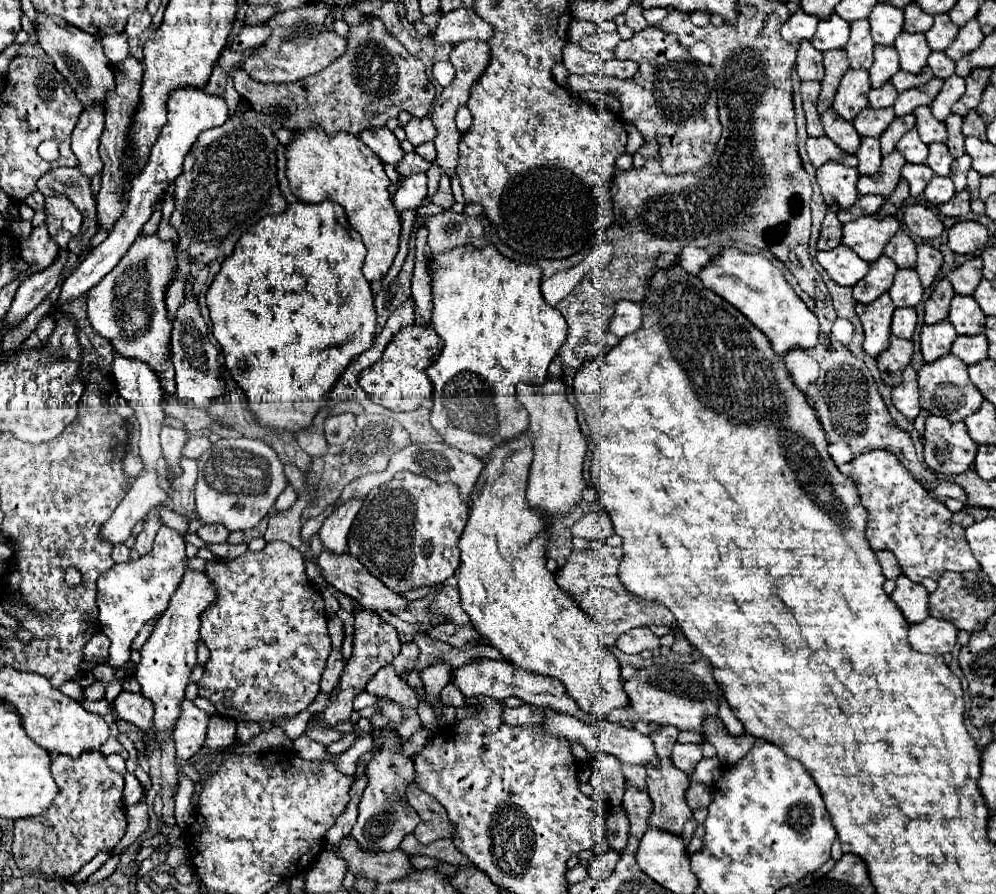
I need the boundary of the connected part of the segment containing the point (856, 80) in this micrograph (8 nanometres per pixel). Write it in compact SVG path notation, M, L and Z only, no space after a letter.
M848 70L838 86L834 98L834 110L844 120L854 120L858 112L868 108L868 92L870 92L870 76L868 70Z

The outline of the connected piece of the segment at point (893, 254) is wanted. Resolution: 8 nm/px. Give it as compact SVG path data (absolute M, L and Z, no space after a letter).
M904 230L894 234L894 238L886 244L884 254L888 258L892 258L898 264L898 268L914 268L916 266L916 244Z

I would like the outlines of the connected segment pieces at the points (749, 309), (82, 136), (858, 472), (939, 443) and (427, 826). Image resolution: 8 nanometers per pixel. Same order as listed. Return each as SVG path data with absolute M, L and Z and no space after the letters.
M726 248L720 256L712 260L712 264L708 264L698 274L698 278L712 292L722 296L732 306L736 306L758 330L762 330L778 356L786 356L790 350L796 348L812 350L816 346L818 342L816 314L808 310L808 306L784 280L782 272L776 266L772 266L772 262L766 260L762 254L746 254L738 252L736 248Z
M92 106L82 112L72 132L72 152L78 158L78 170L88 178L102 174L104 168L98 154L102 130L104 130L104 110L100 106Z
M872 450L844 464L840 472L854 480L862 506L868 512L866 540L870 548L894 552L902 574L906 574L912 582L922 582L922 578L938 580L946 570L980 570L980 564L972 556L964 538L964 528L948 524L952 512L932 498L896 456L886 450Z
M942 416L926 418L924 460L938 474L962 474L970 470L978 444L968 436L964 422L950 422Z
M410 784L406 790L408 804L416 808L422 822L416 826L414 836L420 840L420 844L430 844L440 838L450 838L456 834L456 826L448 820L446 808L438 804L436 798L422 792L416 784Z

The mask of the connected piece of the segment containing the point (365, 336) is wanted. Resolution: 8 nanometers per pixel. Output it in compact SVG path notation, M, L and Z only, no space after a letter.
M296 202L296 204L288 206L288 210L284 214L262 218L258 224L254 224L240 238L240 242L236 244L232 256L222 262L220 272L216 274L214 282L210 284L210 288L206 292L206 304L208 304L210 320L212 320L212 334L218 340L218 344L222 346L222 354L226 358L224 364L230 370L232 378L236 380L236 384L244 390L244 394L248 398L248 408L256 414L256 418L260 420L262 426L284 428L284 430L290 430L290 432L296 432L296 430L302 430L302 428L310 426L310 422L312 422L314 414L318 412L318 408L324 406L326 396L328 396L330 388L334 386L336 378L344 372L344 368L350 364L352 358L360 356L374 342L376 310L374 310L370 284L366 282L366 278L362 274L362 266L364 266L364 258L366 258L366 246L364 246L362 238L352 228L348 228L348 226L344 226L340 222L348 222L346 220L346 212L344 212L344 208L340 204L334 204L334 202L320 202L320 204Z

